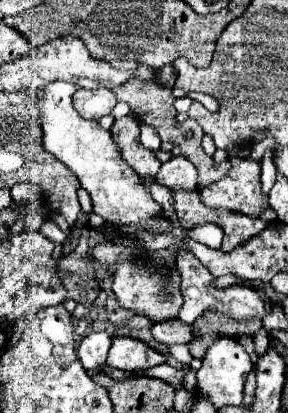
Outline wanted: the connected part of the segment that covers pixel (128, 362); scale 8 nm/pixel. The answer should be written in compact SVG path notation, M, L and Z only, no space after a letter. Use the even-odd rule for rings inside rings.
M129 336L113 338L113 344L107 356L107 366L119 368L119 370L145 370L163 362L167 362L167 356L159 354L149 344Z

